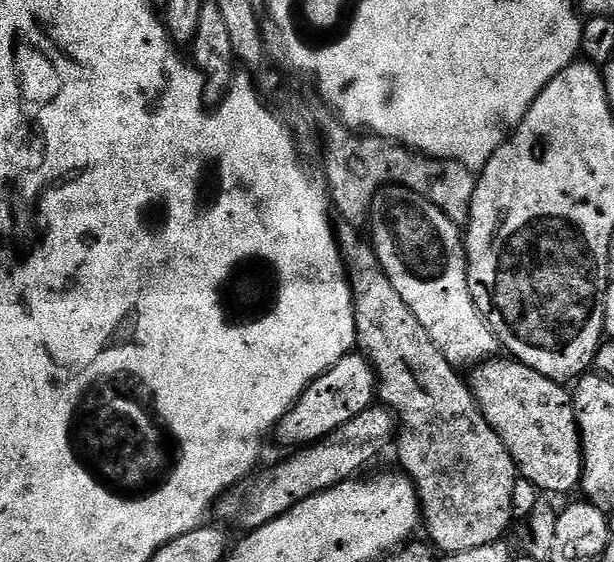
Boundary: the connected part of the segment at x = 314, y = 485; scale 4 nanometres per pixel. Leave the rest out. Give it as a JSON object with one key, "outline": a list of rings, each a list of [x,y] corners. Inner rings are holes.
{"outline":[[[374,403],[369,409],[362,411],[362,415],[354,415],[350,423],[342,423],[342,427],[338,427],[321,441],[297,448],[293,457],[278,462],[273,469],[268,469],[265,473],[257,472],[239,487],[225,493],[218,502],[218,510],[220,509],[226,520],[241,525],[244,531],[262,527],[278,519],[306,498],[313,497],[316,493],[324,493],[335,485],[341,485],[343,481],[351,481],[357,475],[363,474],[363,469],[387,445],[389,448],[393,444],[397,433],[395,413],[383,403]]]}

